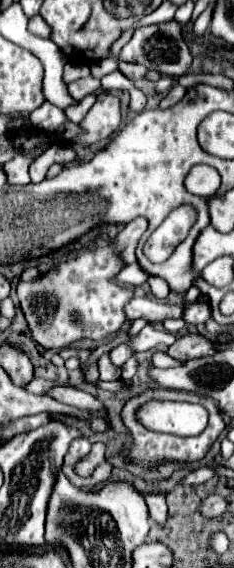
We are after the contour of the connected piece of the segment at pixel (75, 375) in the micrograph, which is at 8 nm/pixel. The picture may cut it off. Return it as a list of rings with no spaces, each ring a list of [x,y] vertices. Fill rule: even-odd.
[[[77,362],[76,363],[66,363],[66,367],[69,373],[69,383],[71,385],[75,384],[78,389],[82,390],[82,378],[83,374],[81,371],[81,368],[78,366]]]

